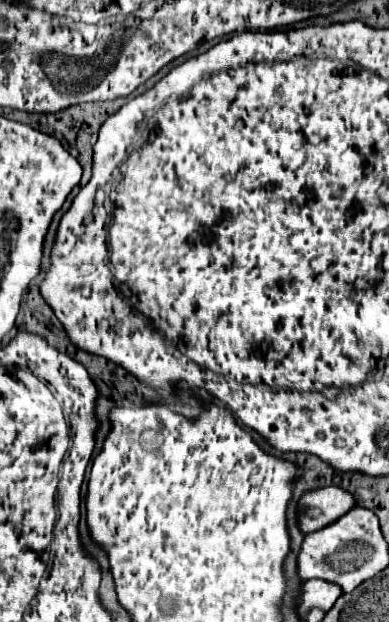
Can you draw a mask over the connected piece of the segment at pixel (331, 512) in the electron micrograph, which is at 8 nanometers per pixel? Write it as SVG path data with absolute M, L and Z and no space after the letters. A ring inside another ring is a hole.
M324 487L306 493L298 503L298 521L304 533L318 531L338 517L348 513L356 505L352 493L340 487Z

